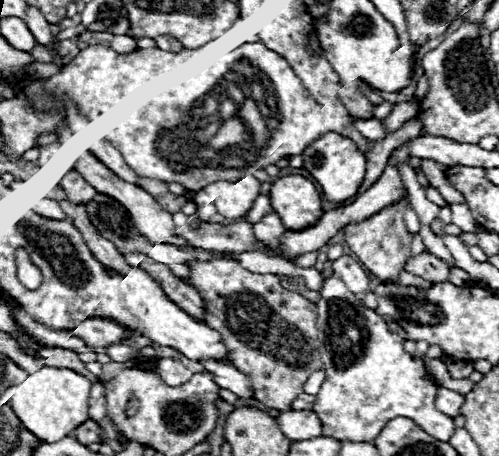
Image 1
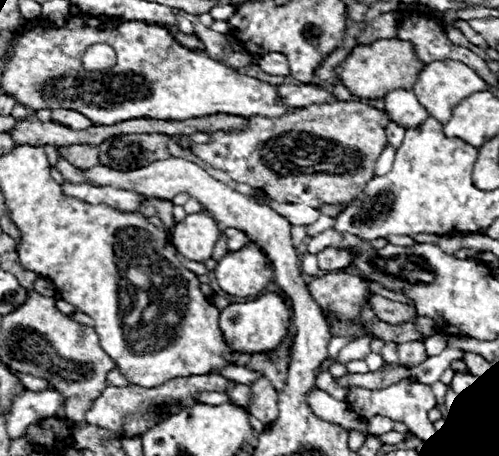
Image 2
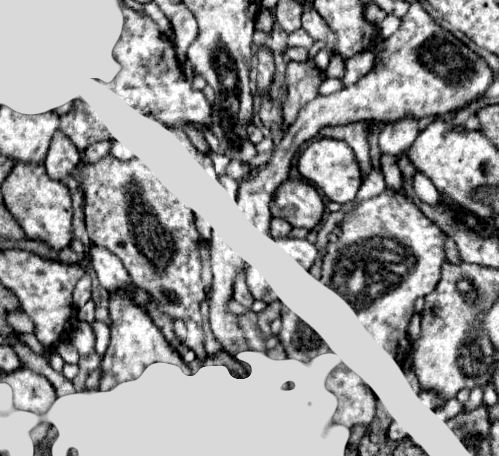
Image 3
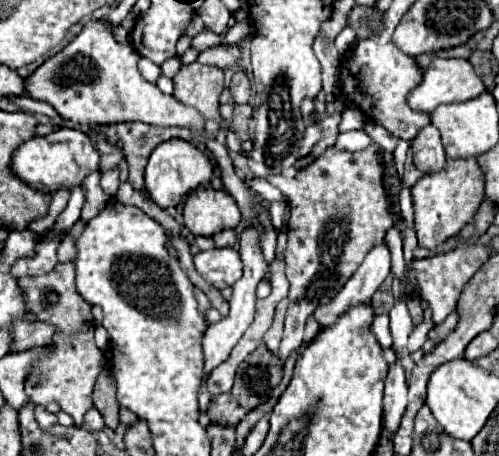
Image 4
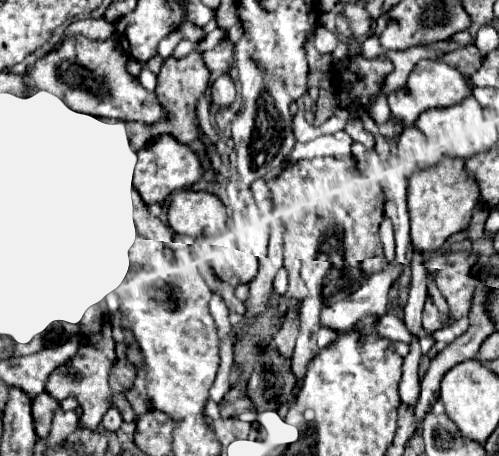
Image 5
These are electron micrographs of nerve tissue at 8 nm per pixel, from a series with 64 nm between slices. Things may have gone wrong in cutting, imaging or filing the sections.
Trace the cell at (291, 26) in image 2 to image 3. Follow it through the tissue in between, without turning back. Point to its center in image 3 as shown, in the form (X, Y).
(44, 288)

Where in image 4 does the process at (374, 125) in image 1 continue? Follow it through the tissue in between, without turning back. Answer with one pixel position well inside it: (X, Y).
(110, 179)

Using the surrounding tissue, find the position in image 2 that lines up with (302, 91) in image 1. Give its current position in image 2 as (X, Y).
(183, 375)

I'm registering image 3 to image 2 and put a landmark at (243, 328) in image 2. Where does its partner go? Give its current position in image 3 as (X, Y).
(344, 181)

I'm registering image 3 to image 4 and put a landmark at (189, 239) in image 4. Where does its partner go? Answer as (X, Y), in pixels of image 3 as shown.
(319, 229)

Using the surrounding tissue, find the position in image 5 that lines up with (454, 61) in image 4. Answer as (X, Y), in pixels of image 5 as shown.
(439, 62)

